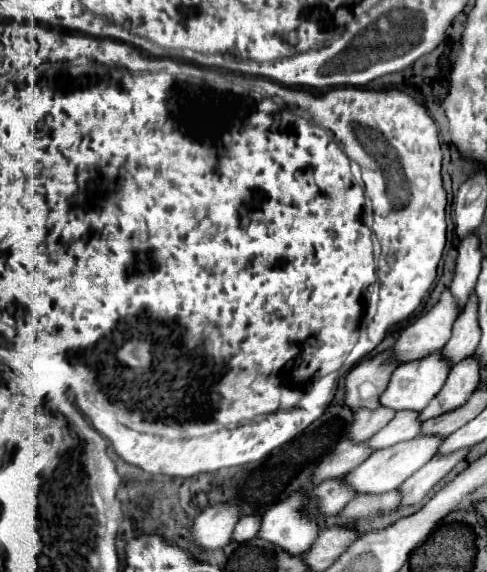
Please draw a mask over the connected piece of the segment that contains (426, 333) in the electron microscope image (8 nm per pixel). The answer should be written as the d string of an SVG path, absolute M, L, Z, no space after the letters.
M444 290L440 302L424 316L414 320L406 330L402 330L398 342L392 346L400 362L408 362L442 348L452 336L452 326L458 314L460 306L456 298L448 290Z

